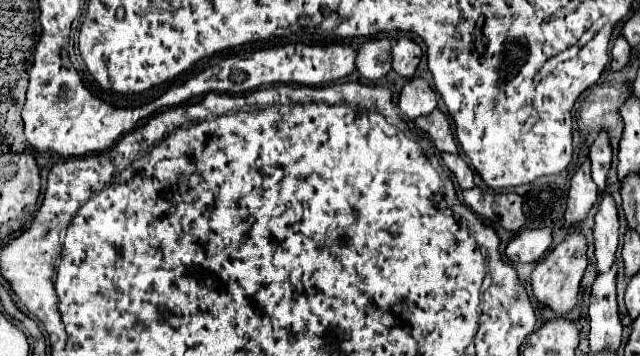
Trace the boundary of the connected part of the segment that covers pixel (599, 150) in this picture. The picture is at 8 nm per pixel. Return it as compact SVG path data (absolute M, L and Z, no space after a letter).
M604 132L598 134L592 150L590 150L590 168L592 168L592 180L598 186L598 196L606 190L606 174L612 164L612 148L608 142L608 136Z

